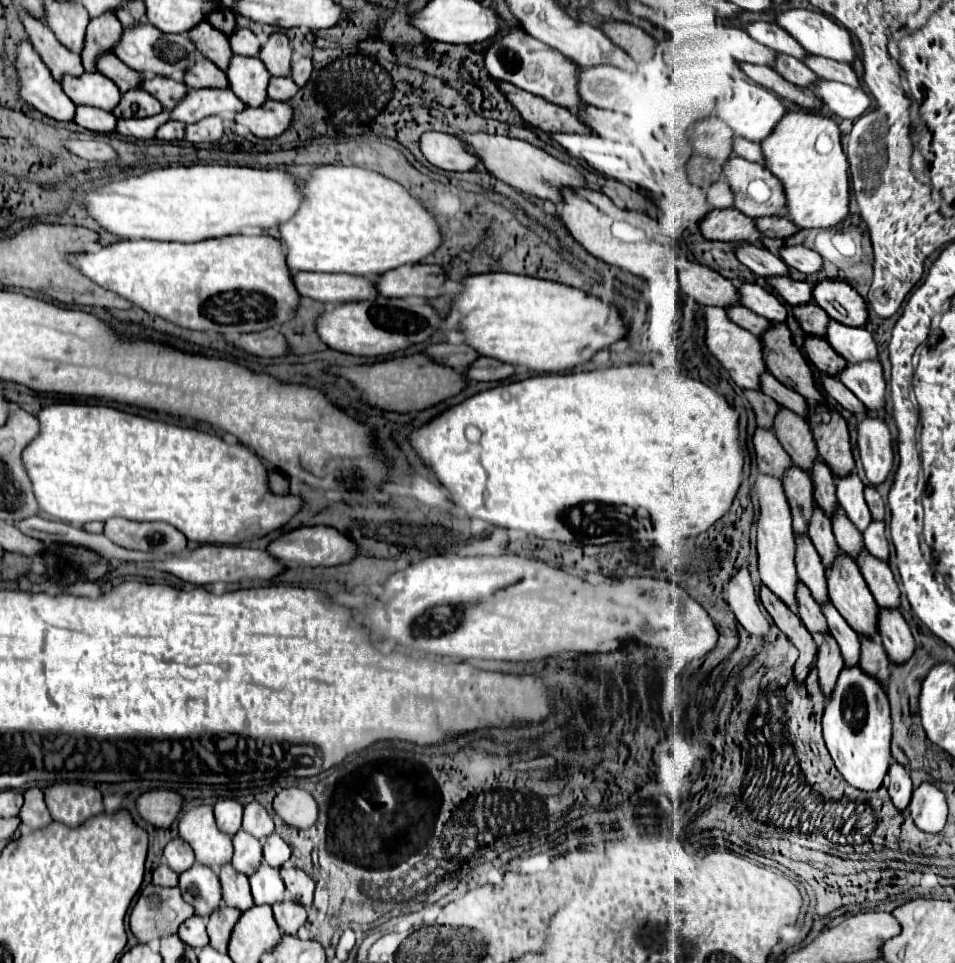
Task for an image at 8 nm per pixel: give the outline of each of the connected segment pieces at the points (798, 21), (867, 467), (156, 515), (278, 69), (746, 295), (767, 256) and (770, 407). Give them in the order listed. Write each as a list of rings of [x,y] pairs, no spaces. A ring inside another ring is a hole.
[[[788,9],[776,13],[776,25],[784,27],[802,47],[820,57],[850,63],[854,59],[852,37],[848,29],[838,25],[832,17],[810,9]]]
[[[874,417],[862,419],[858,423],[858,449],[868,481],[882,483],[894,469],[892,437],[886,423]]]
[[[54,403],[44,407],[36,417],[40,421],[40,433],[22,451],[22,463],[42,511],[39,515],[46,519],[82,526],[112,517],[164,521],[182,531],[188,541],[234,545],[282,527],[302,505],[292,493],[280,497],[268,491],[266,469],[248,447],[230,445],[198,429],[152,421],[110,405],[84,403]]]
[[[276,31],[260,47],[260,55],[258,57],[266,65],[270,75],[286,77],[286,75],[290,75],[290,55],[292,55],[292,49],[290,49],[288,37],[284,33]]]
[[[740,283],[740,305],[748,307],[752,313],[766,317],[768,321],[784,321],[788,315],[788,307],[774,293],[762,289],[756,283]]]
[[[740,243],[734,249],[734,255],[742,265],[746,265],[752,273],[756,273],[760,277],[786,275],[788,273],[786,263],[778,255],[770,253],[768,249],[762,249],[762,247],[756,247],[750,243]]]
[[[744,389],[742,391],[744,399],[748,401],[748,405],[752,407],[754,415],[756,415],[756,423],[758,427],[766,427],[770,429],[772,427],[772,421],[774,421],[774,415],[778,411],[778,403],[766,395],[762,395],[760,391],[752,391],[752,389]]]

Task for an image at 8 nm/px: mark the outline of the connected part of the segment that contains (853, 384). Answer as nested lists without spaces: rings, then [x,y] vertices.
[[[878,361],[848,363],[836,375],[868,409],[878,411],[884,407],[886,383],[882,377],[882,367]]]

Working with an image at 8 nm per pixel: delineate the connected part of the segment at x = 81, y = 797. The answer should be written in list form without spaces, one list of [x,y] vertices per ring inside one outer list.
[[[58,783],[50,785],[44,795],[52,819],[68,827],[78,827],[90,817],[104,813],[102,795],[92,785]]]

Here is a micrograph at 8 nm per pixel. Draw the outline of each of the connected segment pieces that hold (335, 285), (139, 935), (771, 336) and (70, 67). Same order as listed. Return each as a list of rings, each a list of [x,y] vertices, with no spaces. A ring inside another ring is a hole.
[[[292,273],[294,287],[302,297],[310,297],[322,303],[344,303],[356,299],[376,297],[376,289],[370,279],[346,275],[346,273]]]
[[[150,883],[140,891],[140,897],[130,913],[130,929],[138,943],[148,943],[176,933],[178,927],[192,915],[192,905],[184,903],[180,887],[170,889]]]
[[[772,323],[760,337],[764,343],[766,369],[788,389],[804,395],[810,403],[822,403],[824,397],[814,385],[814,375],[806,357],[798,351],[786,323]]]
[[[18,9],[18,17],[30,37],[30,43],[34,45],[34,49],[38,51],[46,67],[52,71],[52,77],[56,81],[60,81],[64,73],[70,73],[70,75],[84,73],[80,55],[76,55],[74,51],[68,51],[44,21],[32,17],[28,11],[22,11],[22,9]]]

